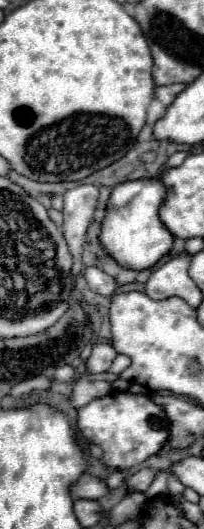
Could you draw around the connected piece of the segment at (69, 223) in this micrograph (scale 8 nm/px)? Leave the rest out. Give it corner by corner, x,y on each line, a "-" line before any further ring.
79,185
65,195
65,207
63,207
63,233
67,239
67,245
73,253
73,275
81,271
81,251
83,251
83,239
85,231
89,227
89,221
93,219
99,189
95,185

